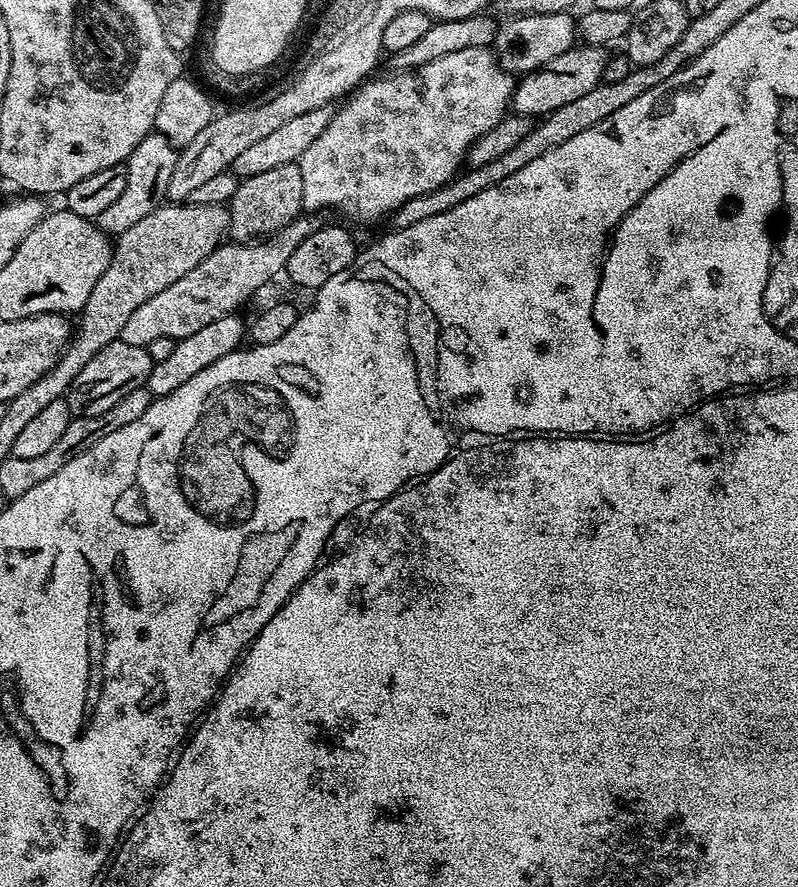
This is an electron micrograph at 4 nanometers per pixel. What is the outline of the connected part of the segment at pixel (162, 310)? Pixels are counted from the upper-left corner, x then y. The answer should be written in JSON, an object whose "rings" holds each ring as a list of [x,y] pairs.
{"rings":[[[301,214],[275,236],[255,242],[221,242],[206,258],[202,258],[202,262],[198,262],[198,266],[194,266],[194,270],[166,286],[166,290],[154,294],[150,302],[142,302],[142,306],[130,314],[126,326],[122,326],[120,339],[130,342],[130,346],[147,348],[154,338],[181,340],[217,318],[233,315],[253,299],[258,286],[275,281],[276,275],[287,269],[290,254],[294,254],[300,243],[320,227],[322,220],[319,215]]]}

